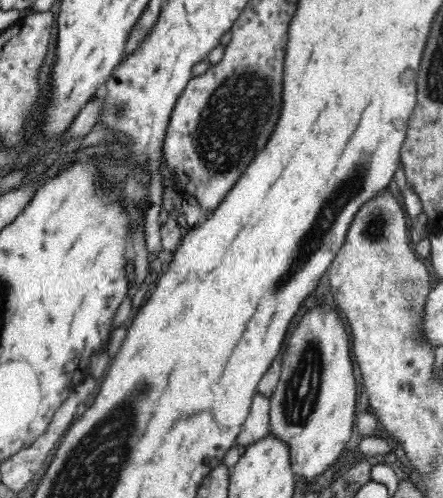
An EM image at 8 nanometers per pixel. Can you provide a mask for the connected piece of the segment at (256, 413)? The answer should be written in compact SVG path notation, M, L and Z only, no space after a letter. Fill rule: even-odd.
M263 395L254 396L247 420L236 437L236 444L247 446L270 434L270 401Z

